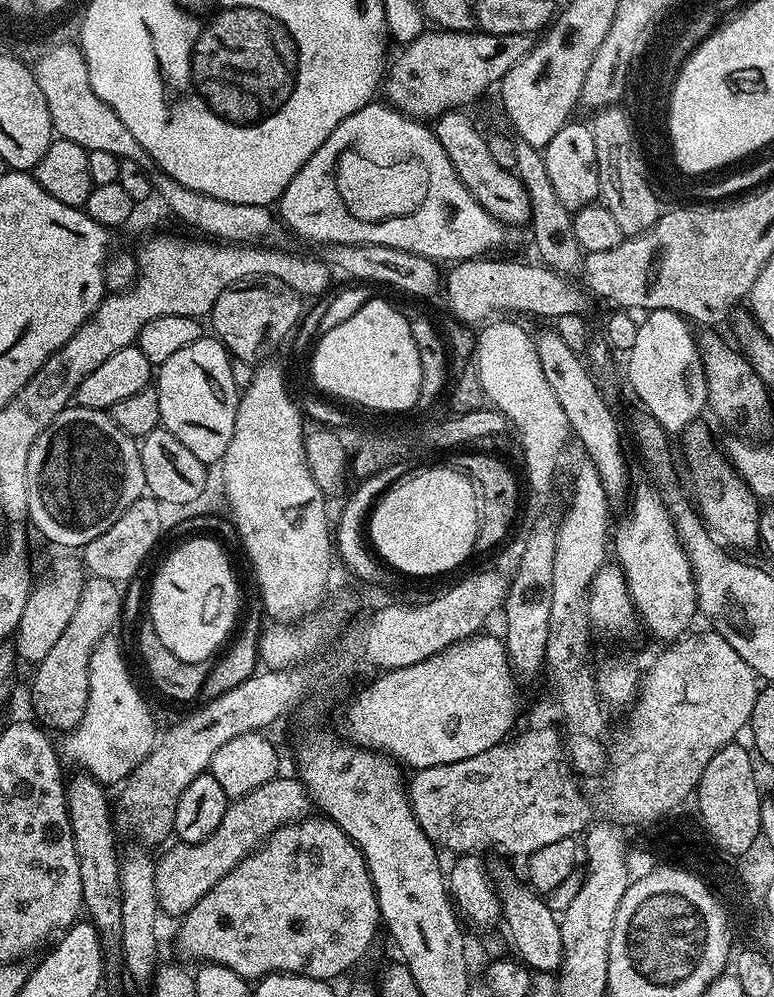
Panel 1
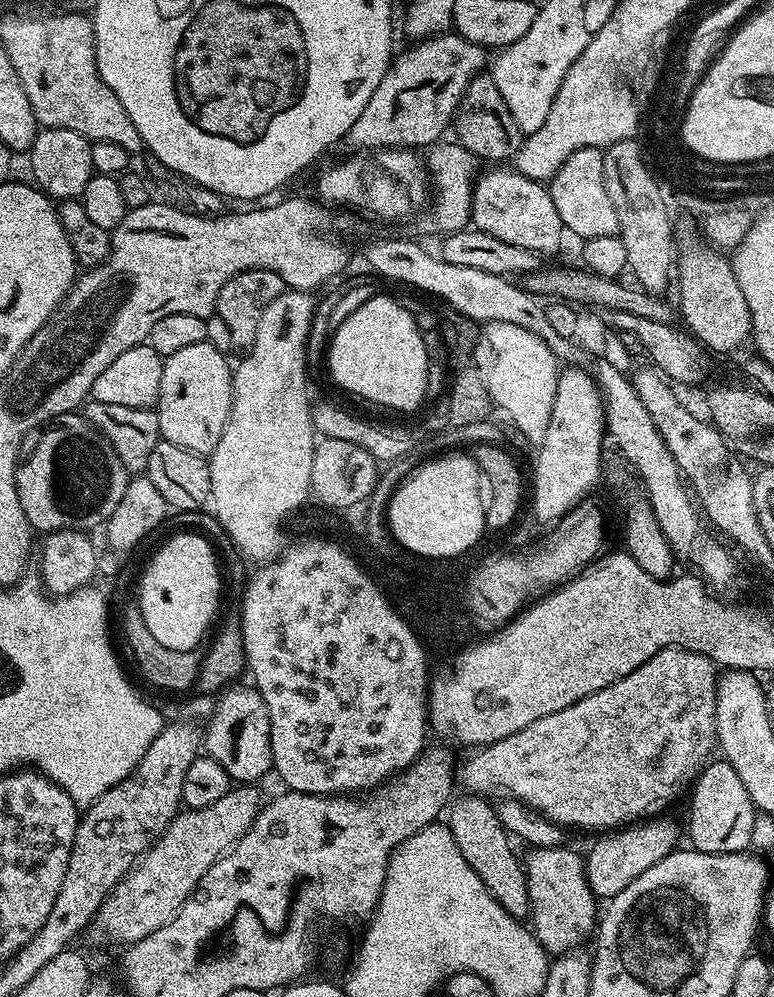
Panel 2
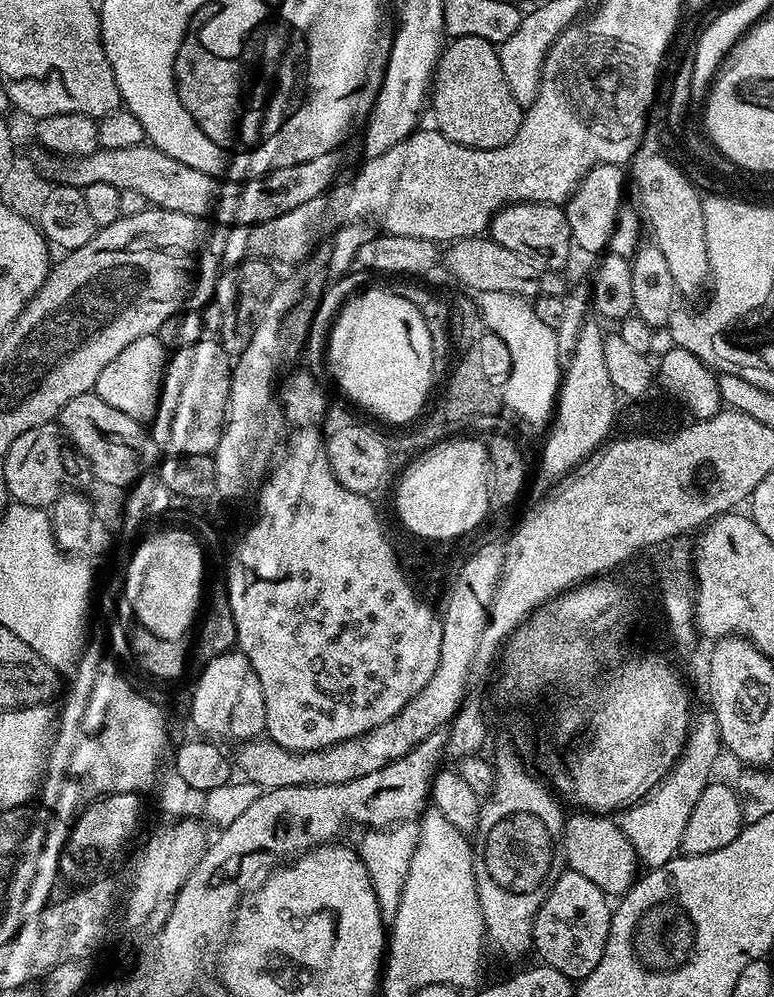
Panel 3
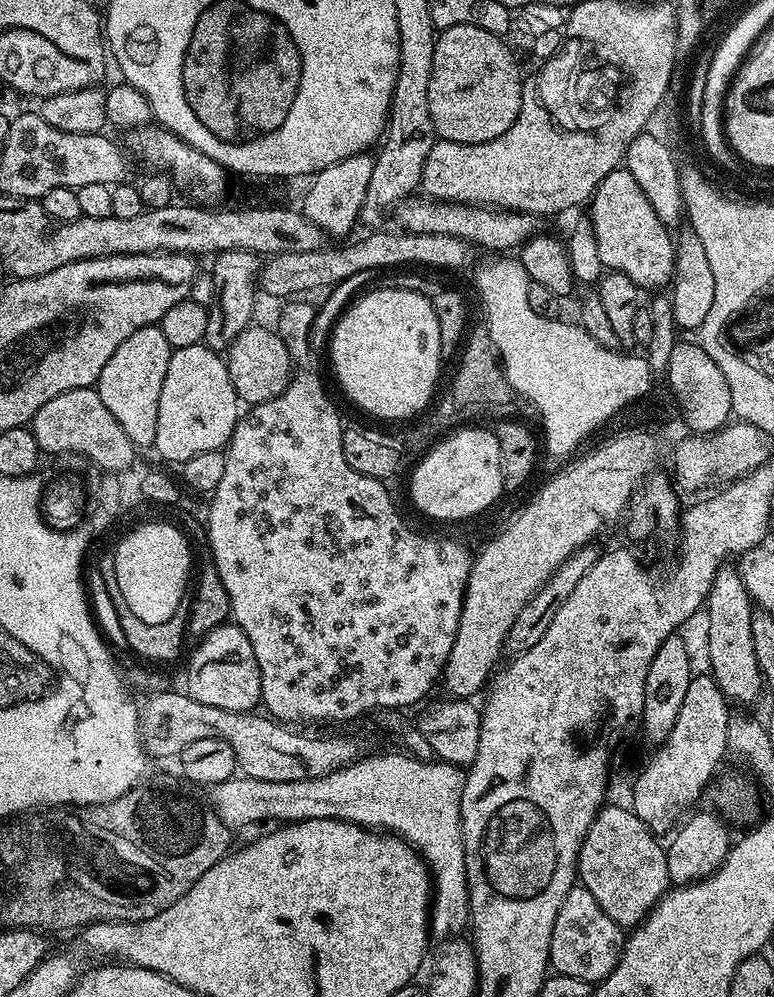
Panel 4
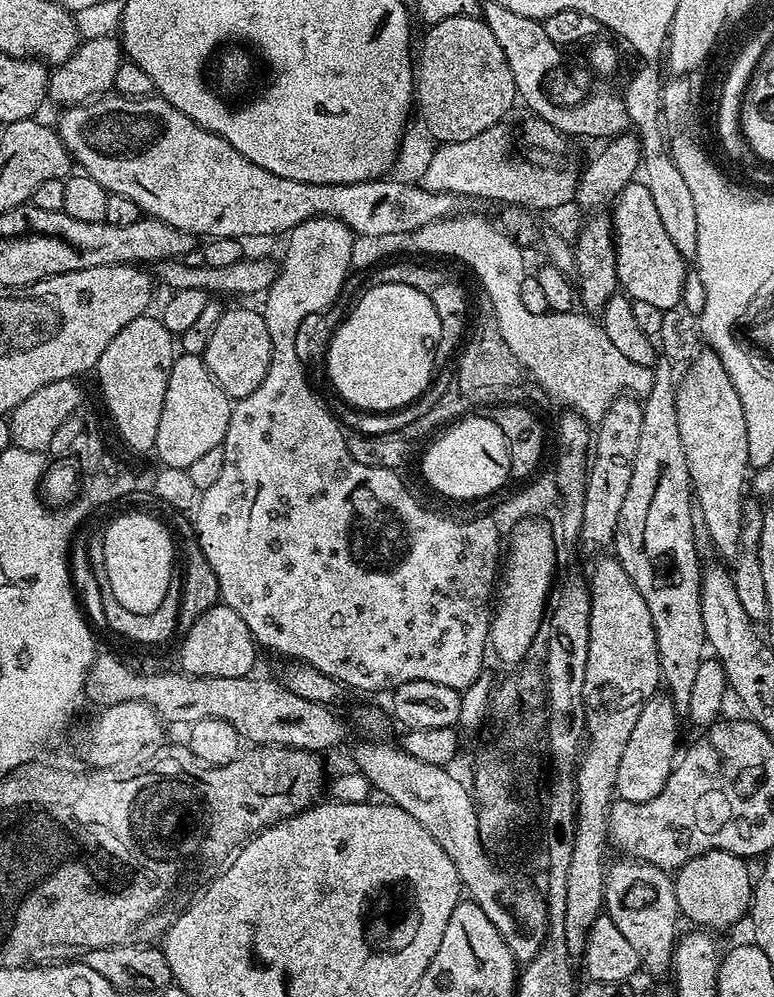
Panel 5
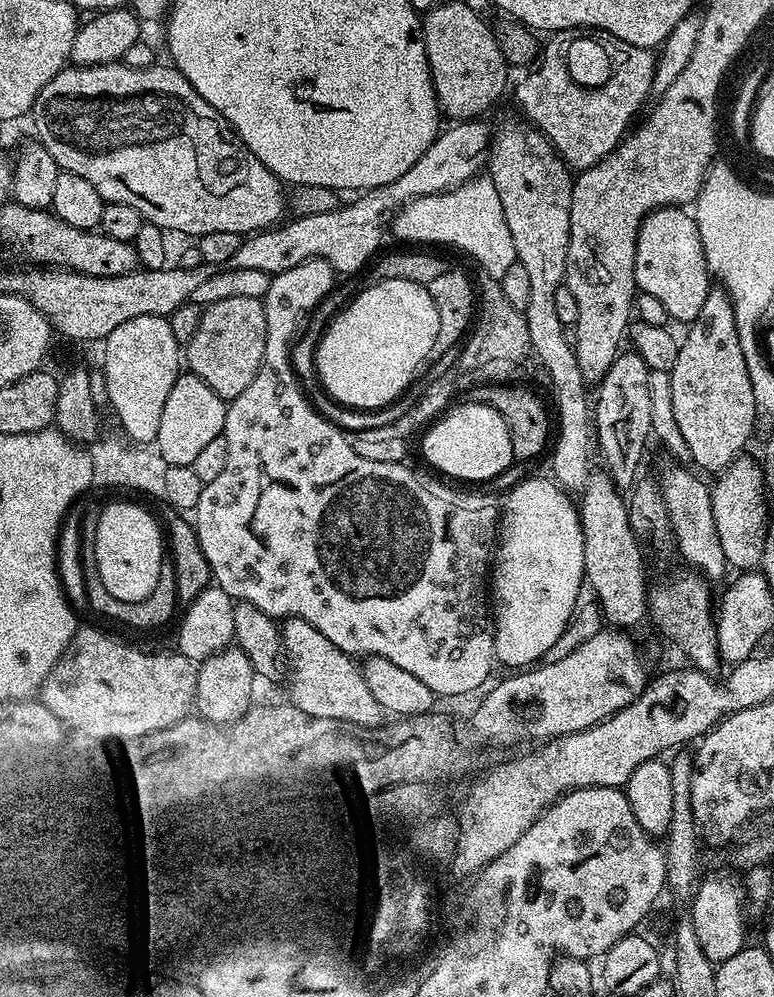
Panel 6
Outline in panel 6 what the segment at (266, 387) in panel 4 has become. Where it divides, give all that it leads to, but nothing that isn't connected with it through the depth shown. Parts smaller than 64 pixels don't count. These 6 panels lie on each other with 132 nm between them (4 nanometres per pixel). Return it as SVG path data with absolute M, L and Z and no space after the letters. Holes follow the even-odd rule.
M243 297L226 298L221 302L209 304L203 309L194 338L186 341L186 368L191 375L202 378L202 382L206 382L206 386L210 386L214 394L230 402L235 396L242 394L242 390L246 390L250 382L254 382L262 366L262 354L265 350L266 318L263 301Z

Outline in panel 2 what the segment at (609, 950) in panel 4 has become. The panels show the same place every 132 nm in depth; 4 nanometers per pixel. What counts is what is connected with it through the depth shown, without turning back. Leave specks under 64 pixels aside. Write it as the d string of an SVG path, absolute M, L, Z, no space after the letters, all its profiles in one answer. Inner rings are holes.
M568 847L532 848L528 860L526 856L530 930L552 958L577 951L598 927L598 897L590 890L584 873L585 857Z

